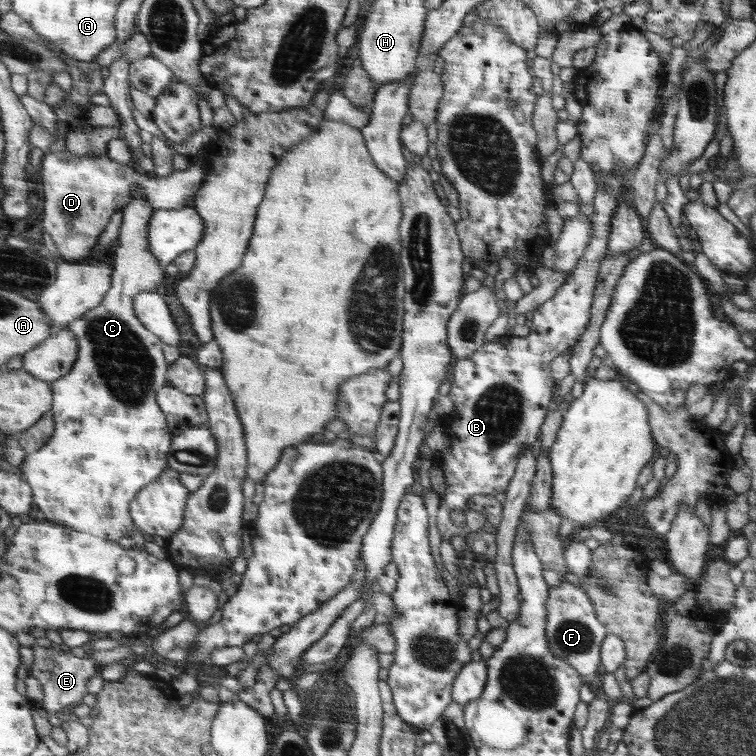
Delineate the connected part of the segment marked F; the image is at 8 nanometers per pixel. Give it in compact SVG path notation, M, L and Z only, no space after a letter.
M564 580L557 587L549 587L549 598L545 604L548 612L546 635L549 638L549 648L554 656L561 657L581 673L582 678L592 678L598 674L598 660L601 657L600 644L608 635L605 625L598 620L595 606L590 596L582 588Z

